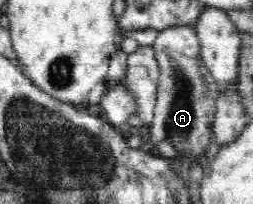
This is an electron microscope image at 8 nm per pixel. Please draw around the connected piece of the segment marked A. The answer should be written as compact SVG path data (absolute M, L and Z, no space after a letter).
M195 25L169 27L157 35L152 44L156 61L160 67L157 80L157 97L154 103L154 117L149 124L150 140L155 146L168 140L174 150L179 150L185 158L193 160L203 156L211 144L211 122L215 122L215 102L209 96L205 80L199 70L199 37Z

